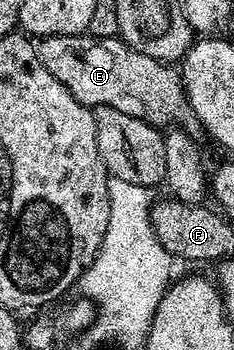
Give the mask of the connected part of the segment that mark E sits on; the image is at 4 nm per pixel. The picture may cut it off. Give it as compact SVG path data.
M47 36L36 45L36 50L39 54L39 62L43 62L43 66L47 66L47 71L58 82L67 86L67 90L80 104L115 106L115 110L123 110L123 114L131 114L131 118L139 118L154 126L180 125L190 134L196 133L195 130L198 131L199 123L185 94L182 73L168 63L151 58L142 52L136 52L124 40L120 38L92 40L81 36Z

